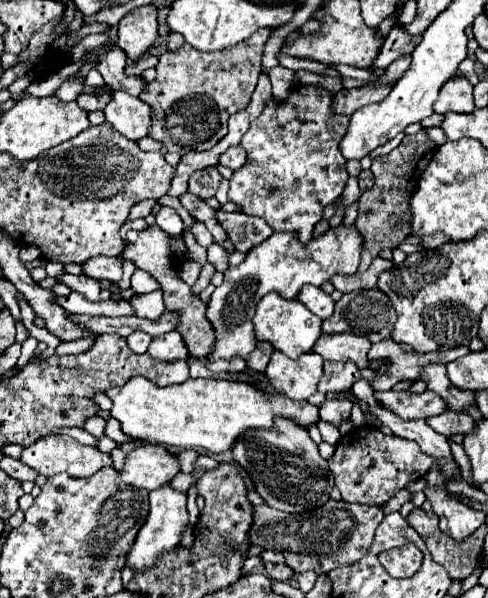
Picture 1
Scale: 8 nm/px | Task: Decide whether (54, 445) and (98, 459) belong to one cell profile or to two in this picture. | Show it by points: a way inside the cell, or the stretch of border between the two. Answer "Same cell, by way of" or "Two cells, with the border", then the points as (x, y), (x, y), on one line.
Same cell, by way of (57, 451)

